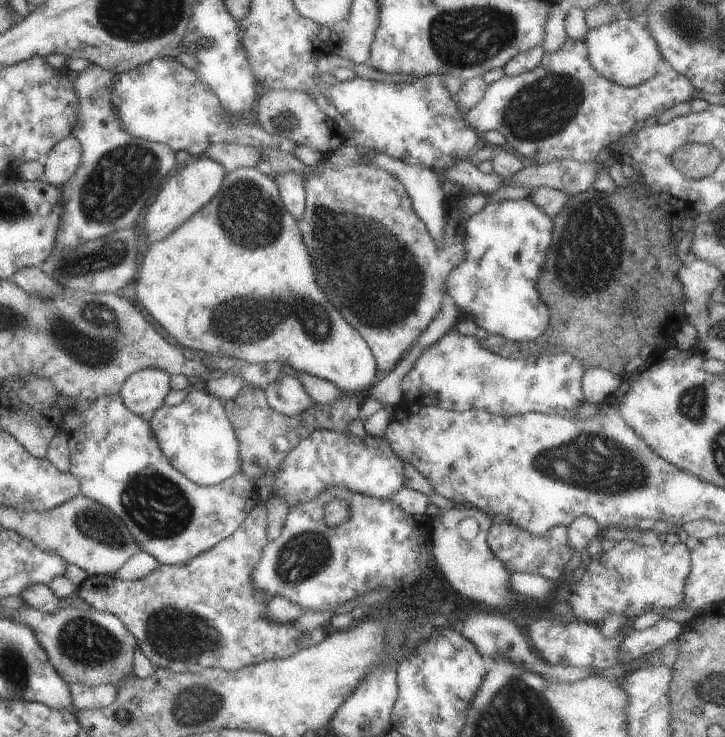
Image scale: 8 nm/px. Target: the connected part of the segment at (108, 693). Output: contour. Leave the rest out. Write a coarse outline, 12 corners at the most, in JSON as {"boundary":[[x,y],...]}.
{"boundary":[[69,683],[73,712],[107,707],[116,698],[111,684]]}

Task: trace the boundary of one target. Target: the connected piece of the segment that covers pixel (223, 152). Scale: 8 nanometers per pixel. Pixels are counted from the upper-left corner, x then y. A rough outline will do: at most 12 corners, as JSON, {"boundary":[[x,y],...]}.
{"boundary":[[209,144],[202,155],[226,172],[253,167],[260,159],[253,147]]}

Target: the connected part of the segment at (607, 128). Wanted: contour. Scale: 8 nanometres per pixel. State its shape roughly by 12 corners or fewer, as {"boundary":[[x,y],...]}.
{"boundary":[[566,39],[462,120],[525,162],[587,163],[690,102],[672,69],[623,87]]}

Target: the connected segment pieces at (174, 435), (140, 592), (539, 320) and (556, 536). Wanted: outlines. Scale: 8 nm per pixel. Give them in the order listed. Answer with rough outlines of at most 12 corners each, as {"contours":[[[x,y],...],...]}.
{"contours":[[[189,390],[147,420],[191,483],[240,472],[224,404]],[[260,501],[230,536],[76,592],[155,667],[235,671],[299,650],[250,584]],[[529,198],[464,225],[444,294],[489,335],[535,340],[552,218]],[[506,521],[489,528],[509,574],[561,581],[572,551],[562,525],[536,536]]]}

